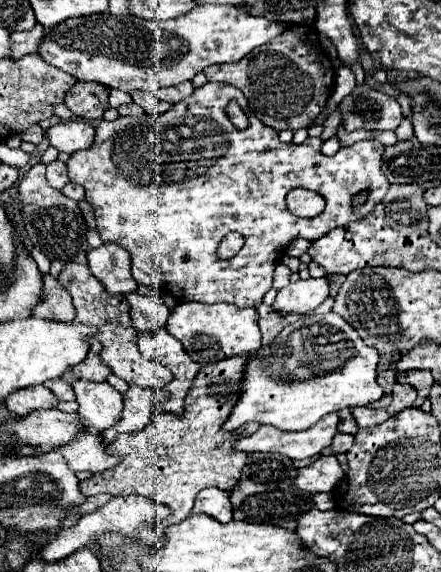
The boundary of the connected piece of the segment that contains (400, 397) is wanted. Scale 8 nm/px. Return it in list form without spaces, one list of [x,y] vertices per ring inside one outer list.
[[[396,383],[396,385],[394,385],[394,391],[392,391],[392,403],[386,407],[388,417],[400,413],[400,411],[406,409],[406,407],[412,407],[414,399],[416,399],[416,389],[412,389],[410,385]]]

